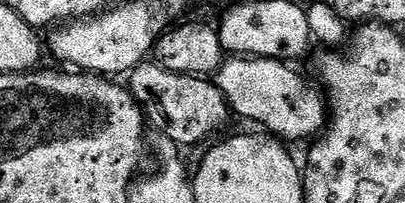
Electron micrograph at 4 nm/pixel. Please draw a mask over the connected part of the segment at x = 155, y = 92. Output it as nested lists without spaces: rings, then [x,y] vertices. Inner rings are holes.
[[[154,60],[142,62],[129,75],[129,89],[135,101],[143,107],[148,123],[163,133],[166,141],[180,148],[195,146],[206,138],[214,139],[219,129],[229,119],[229,107],[225,96],[215,87],[214,81],[197,74],[169,72]]]

